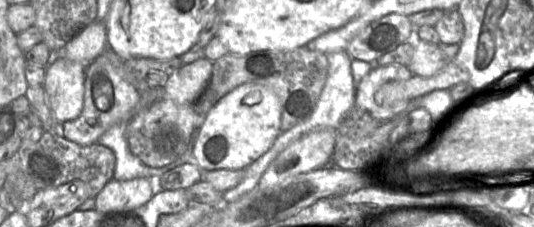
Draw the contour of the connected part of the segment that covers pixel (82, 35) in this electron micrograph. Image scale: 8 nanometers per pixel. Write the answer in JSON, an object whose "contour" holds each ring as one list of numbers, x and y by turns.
{"contour":[[94,21,69,41,59,54,88,65,107,48,105,23]]}

